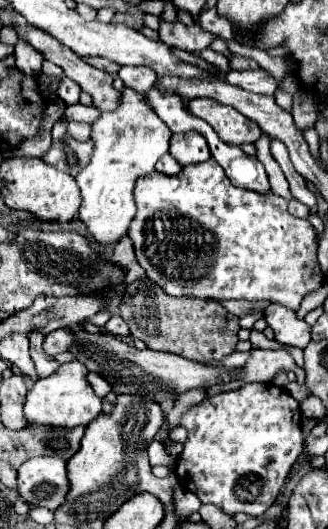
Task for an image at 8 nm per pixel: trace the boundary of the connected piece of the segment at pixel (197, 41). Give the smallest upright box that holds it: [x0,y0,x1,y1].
[160,21,218,51]

